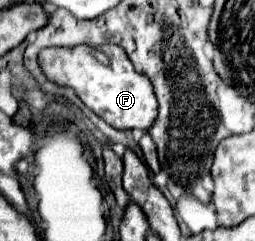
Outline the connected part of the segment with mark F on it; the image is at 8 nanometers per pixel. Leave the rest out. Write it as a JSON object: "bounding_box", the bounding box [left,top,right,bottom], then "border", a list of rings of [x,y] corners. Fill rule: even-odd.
{"bounding_box":[39,44,159,132],"border":[[[107,44],[99,48],[89,48],[89,46],[45,48],[41,50],[39,60],[49,80],[61,86],[71,86],[77,92],[77,96],[113,128],[117,130],[139,128],[147,132],[155,122],[159,106],[153,92],[153,84],[145,74],[133,68],[131,60],[127,58],[121,46]],[[99,52],[103,52],[109,62],[101,62]]]}

